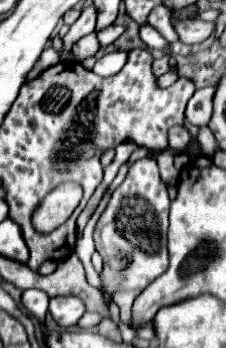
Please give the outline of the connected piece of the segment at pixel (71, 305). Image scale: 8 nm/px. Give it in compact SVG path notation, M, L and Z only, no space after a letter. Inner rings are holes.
M56 296L50 298L50 314L58 326L70 328L84 314L84 304L76 296Z

